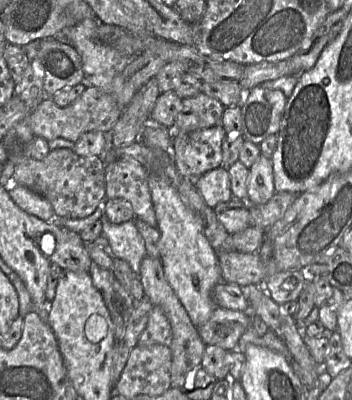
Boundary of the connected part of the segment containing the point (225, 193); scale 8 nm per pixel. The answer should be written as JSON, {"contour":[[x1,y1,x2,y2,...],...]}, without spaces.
{"contour":[[222,167,204,173,195,184,195,188,205,204,212,209,232,198,229,175]]}

